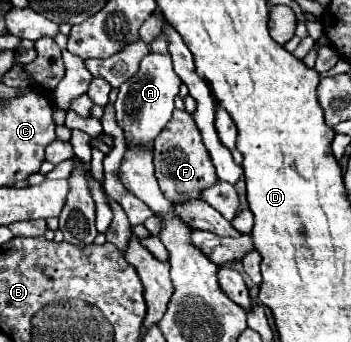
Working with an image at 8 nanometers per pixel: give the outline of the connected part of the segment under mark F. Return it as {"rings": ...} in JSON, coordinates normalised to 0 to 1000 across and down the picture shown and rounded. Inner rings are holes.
{"rings":[[[496,322],[479,363],[439,409],[439,491],[462,567],[496,596],[558,585],[570,579],[575,556],[621,532],[610,485],[598,480],[598,456],[575,421],[575,404],[564,398],[553,345],[530,322]]]}

